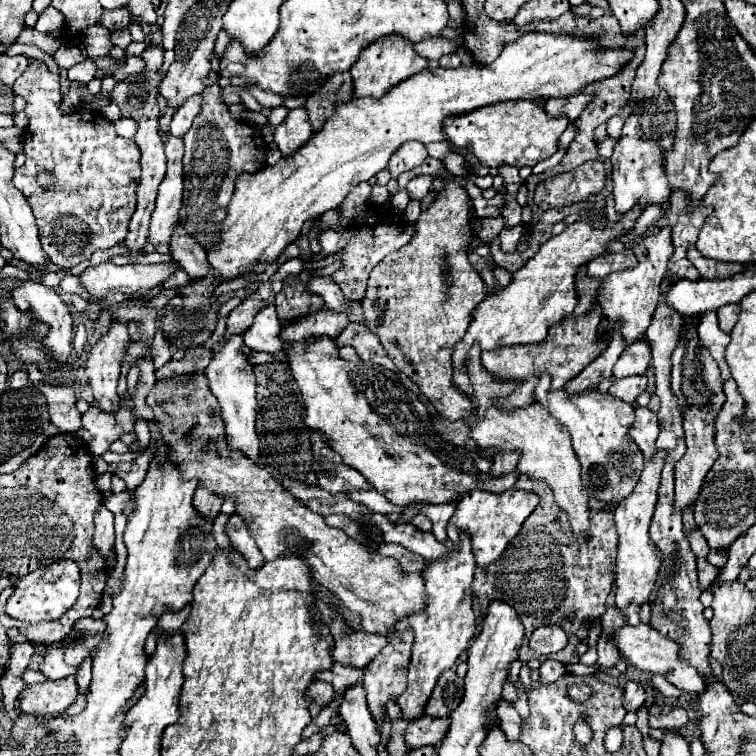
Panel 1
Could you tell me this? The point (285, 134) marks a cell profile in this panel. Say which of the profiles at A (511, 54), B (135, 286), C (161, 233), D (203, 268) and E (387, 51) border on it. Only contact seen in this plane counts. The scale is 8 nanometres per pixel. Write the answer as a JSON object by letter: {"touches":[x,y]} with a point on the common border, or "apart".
{"A":{"touches":[299,146]},"B":"apart","C":"apart","D":"apart","E":"apart"}

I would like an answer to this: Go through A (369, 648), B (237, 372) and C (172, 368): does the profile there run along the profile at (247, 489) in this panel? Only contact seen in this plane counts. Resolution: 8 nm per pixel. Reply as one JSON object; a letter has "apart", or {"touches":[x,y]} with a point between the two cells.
{"A":{"touches":[373,633]},"B":{"touches":[223,421]},"C":{"touches":[179,374]}}

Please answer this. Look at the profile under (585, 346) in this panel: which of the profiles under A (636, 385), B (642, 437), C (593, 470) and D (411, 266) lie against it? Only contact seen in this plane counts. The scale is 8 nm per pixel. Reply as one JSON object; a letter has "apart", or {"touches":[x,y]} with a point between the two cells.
{"A":"apart","B":"apart","C":{"touches":[550,383]},"D":{"touches":[514,407]}}

